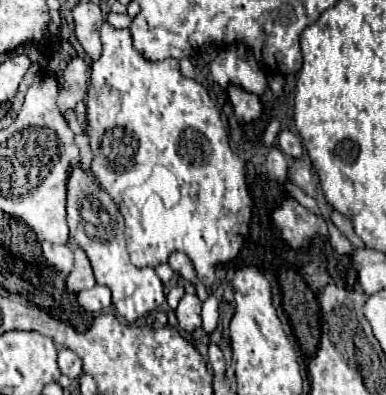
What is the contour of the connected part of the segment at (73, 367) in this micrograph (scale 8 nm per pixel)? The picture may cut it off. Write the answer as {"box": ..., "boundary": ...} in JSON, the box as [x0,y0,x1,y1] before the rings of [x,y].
{"box":[58,349,82,379],"boundary":[[[60,349],[60,353],[58,353],[58,367],[60,367],[62,375],[66,375],[70,379],[76,379],[76,377],[82,375],[82,361],[70,349]]]}

